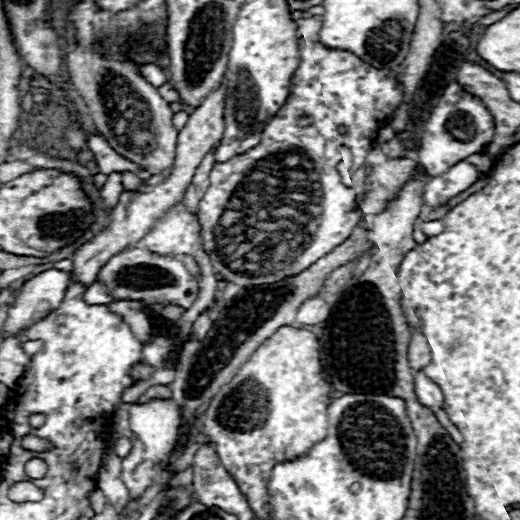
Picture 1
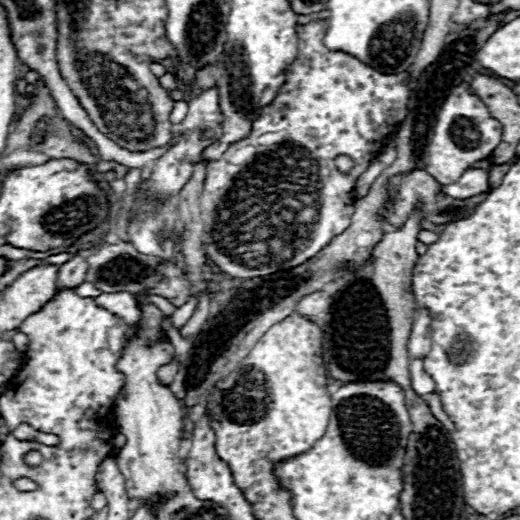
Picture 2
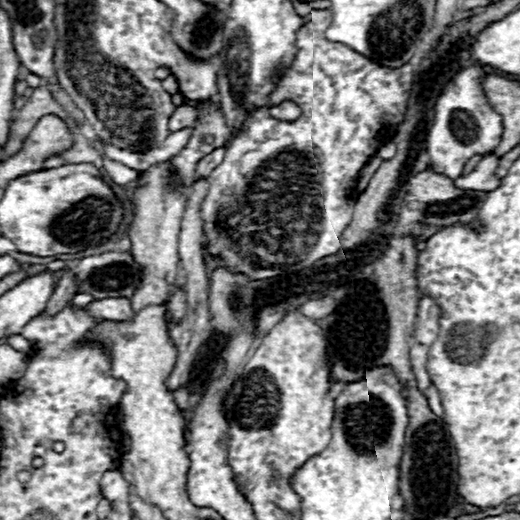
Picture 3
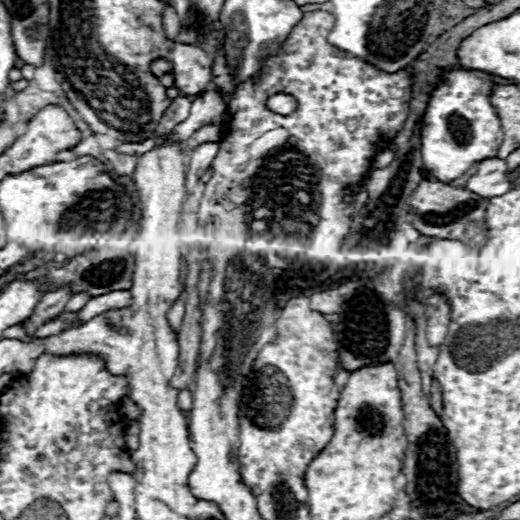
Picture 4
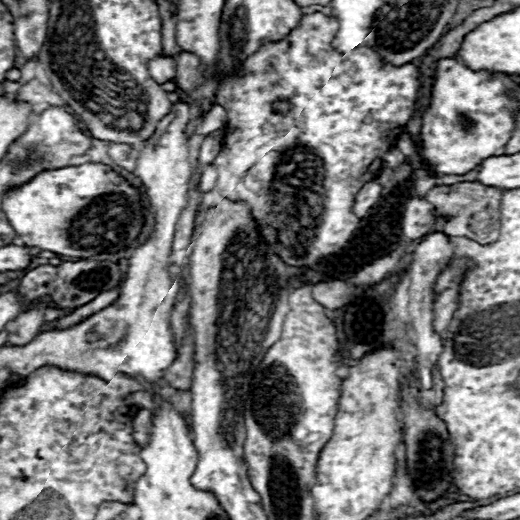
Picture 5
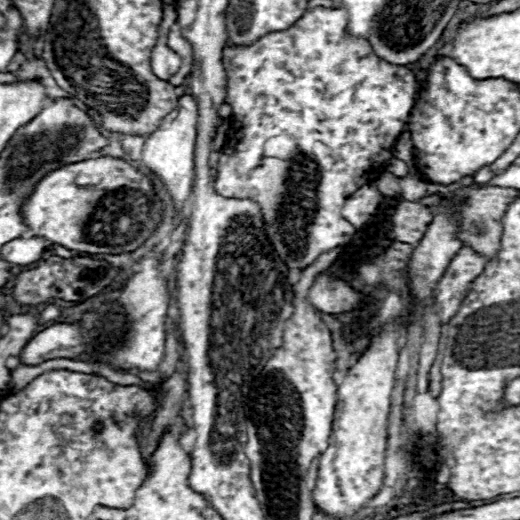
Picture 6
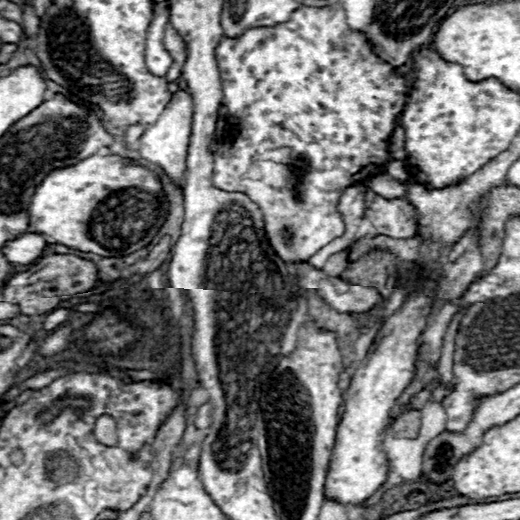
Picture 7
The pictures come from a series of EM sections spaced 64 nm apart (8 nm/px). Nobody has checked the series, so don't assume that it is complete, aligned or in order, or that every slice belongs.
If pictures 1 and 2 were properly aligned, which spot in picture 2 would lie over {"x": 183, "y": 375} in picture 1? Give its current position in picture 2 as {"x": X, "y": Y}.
{"x": 179, "y": 368}

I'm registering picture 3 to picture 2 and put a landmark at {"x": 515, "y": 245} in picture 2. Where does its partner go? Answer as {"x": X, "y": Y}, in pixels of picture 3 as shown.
{"x": 514, "y": 240}

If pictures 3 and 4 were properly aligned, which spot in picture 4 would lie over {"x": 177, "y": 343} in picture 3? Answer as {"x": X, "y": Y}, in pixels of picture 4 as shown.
{"x": 179, "y": 338}

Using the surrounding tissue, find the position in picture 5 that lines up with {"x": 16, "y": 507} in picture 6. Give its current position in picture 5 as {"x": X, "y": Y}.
{"x": 12, "y": 512}

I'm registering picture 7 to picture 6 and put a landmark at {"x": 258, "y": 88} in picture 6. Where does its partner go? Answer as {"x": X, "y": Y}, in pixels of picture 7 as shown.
{"x": 250, "y": 88}

